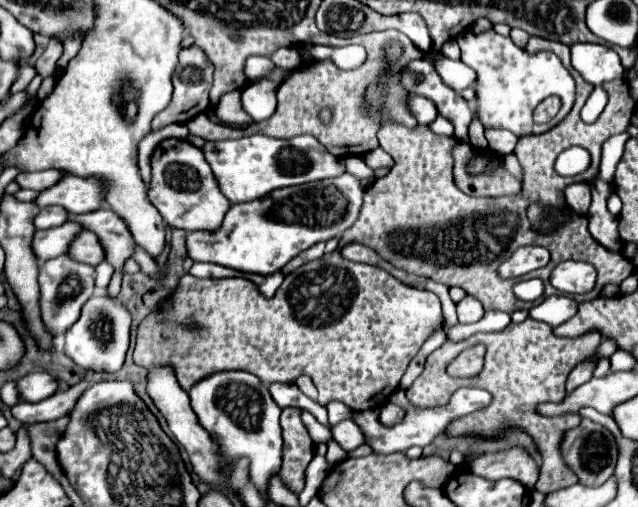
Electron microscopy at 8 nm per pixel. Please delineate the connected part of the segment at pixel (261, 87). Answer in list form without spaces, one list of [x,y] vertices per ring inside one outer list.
[[[266,79],[244,87],[242,97],[240,97],[244,111],[248,111],[248,115],[254,121],[272,117],[272,113],[276,111],[276,103],[278,103],[276,89],[278,89],[278,85],[272,81],[266,81]]]

